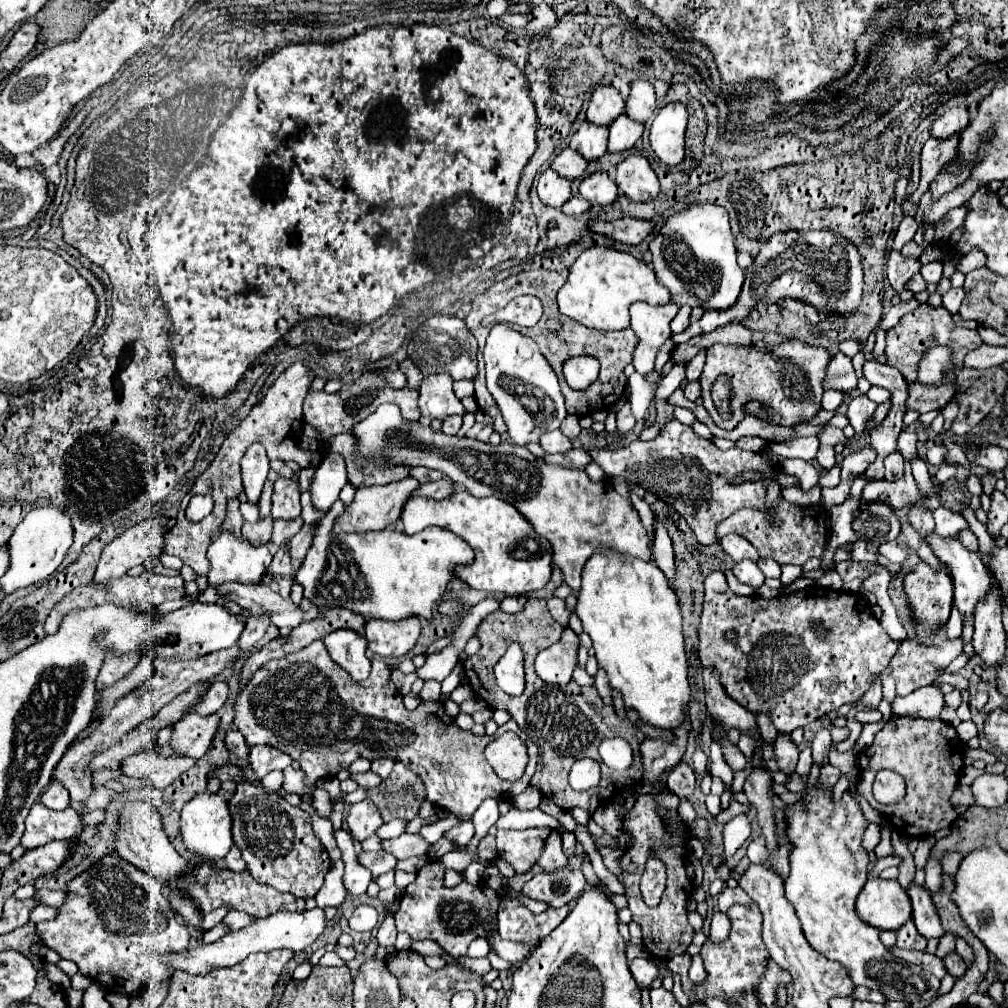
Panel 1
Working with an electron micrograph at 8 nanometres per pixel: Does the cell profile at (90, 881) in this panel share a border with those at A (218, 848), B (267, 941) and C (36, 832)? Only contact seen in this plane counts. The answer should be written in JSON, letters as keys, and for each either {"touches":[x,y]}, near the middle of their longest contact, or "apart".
{"A":"apart","B":{"touches":[170,953]},"C":"apart"}

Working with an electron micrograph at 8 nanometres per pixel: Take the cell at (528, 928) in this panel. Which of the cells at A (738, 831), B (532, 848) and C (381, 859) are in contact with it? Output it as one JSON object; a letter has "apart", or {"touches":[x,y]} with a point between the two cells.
{"A":"apart","B":"apart","C":"apart"}

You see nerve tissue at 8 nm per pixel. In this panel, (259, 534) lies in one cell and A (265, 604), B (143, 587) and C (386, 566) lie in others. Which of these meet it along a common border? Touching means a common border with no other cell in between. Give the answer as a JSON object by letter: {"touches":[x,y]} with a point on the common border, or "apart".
{"A":"apart","B":"apart","C":"apart"}

